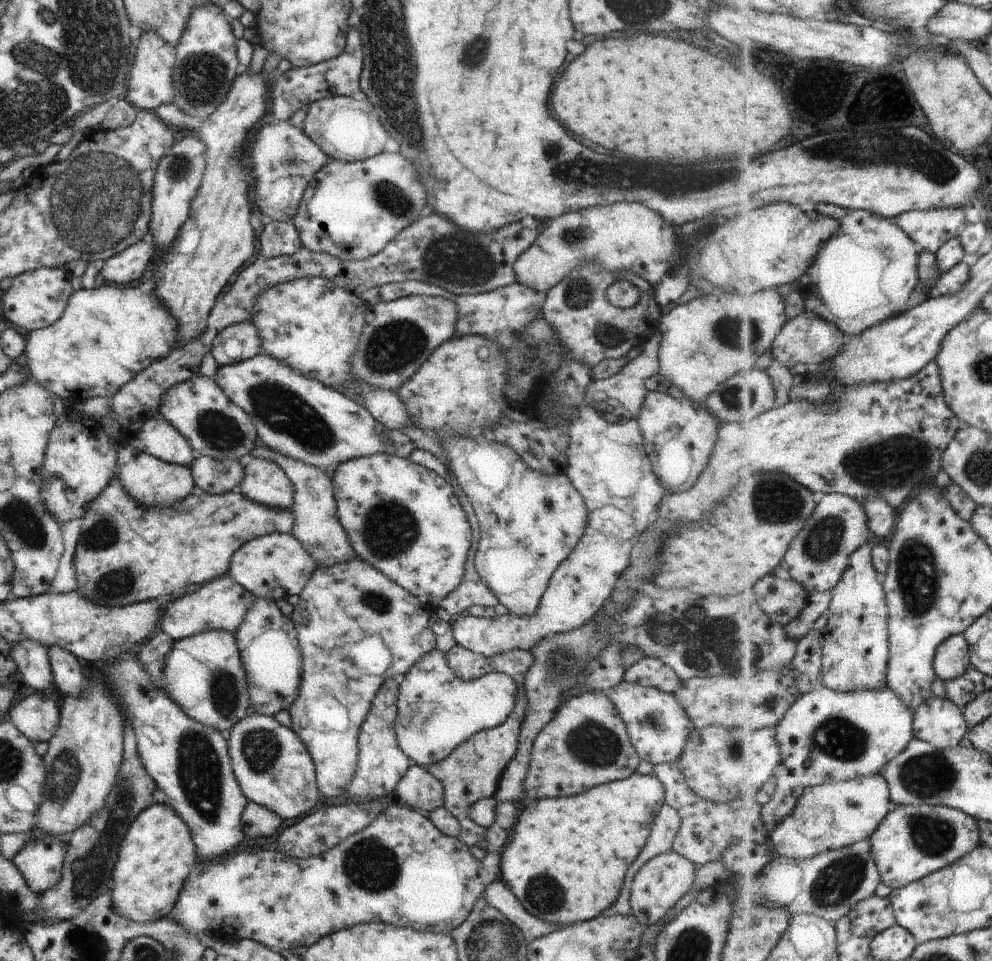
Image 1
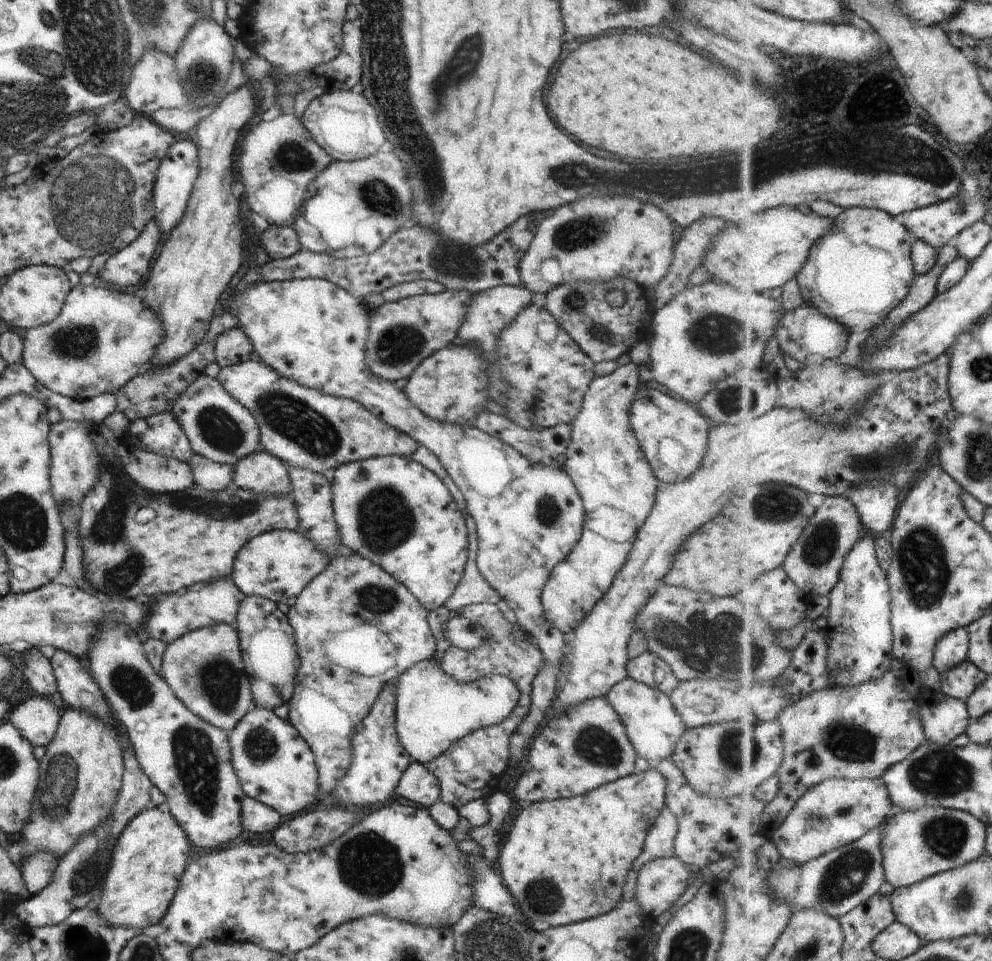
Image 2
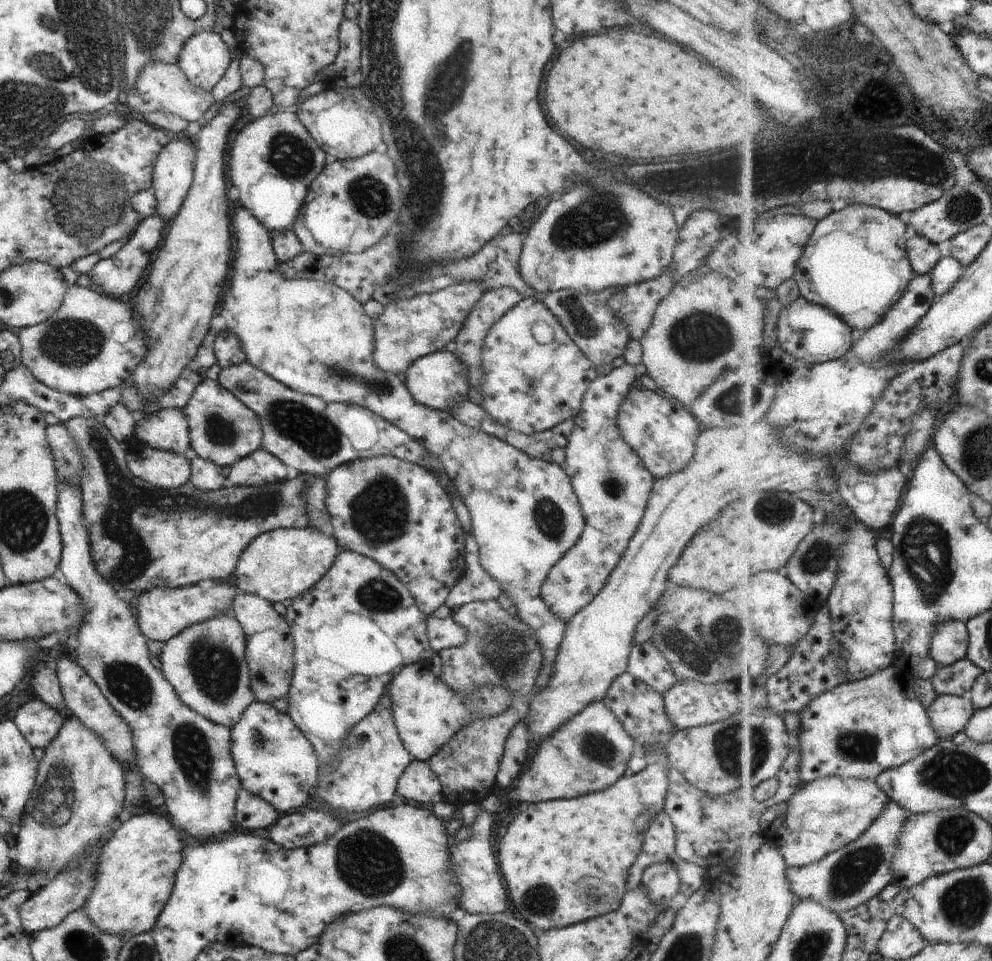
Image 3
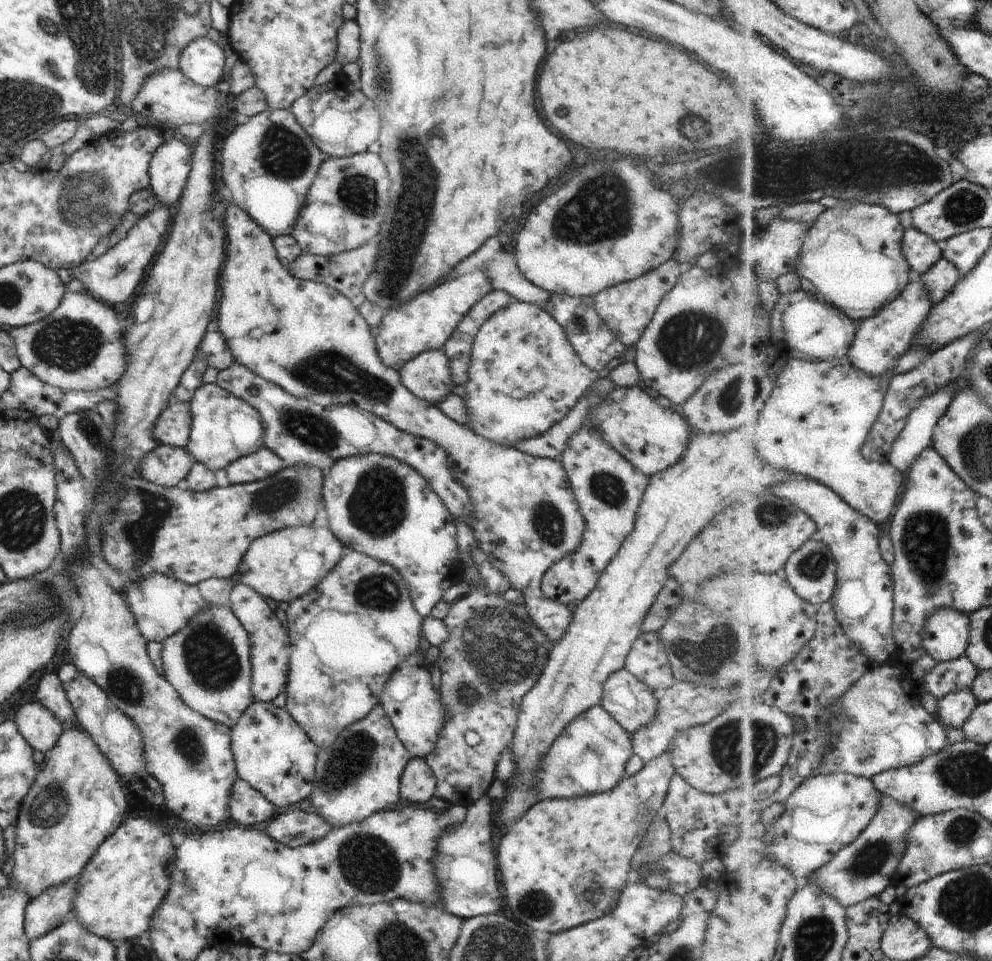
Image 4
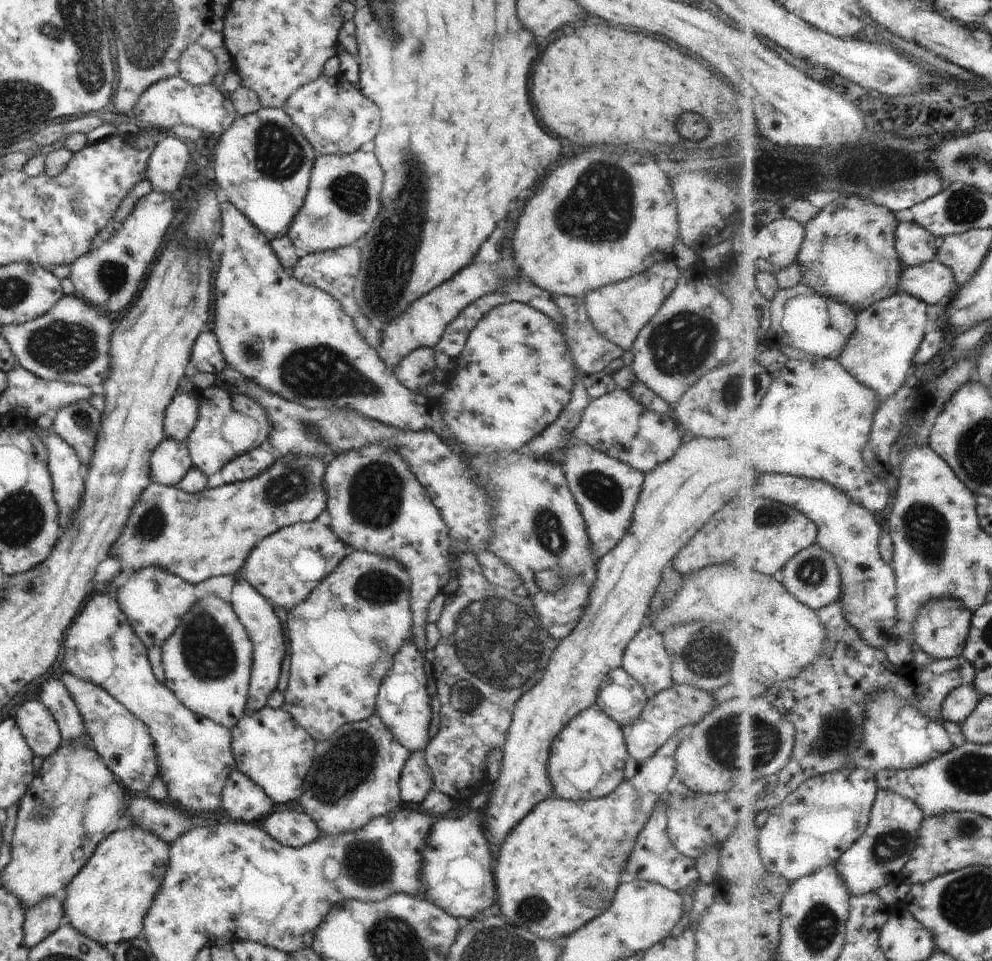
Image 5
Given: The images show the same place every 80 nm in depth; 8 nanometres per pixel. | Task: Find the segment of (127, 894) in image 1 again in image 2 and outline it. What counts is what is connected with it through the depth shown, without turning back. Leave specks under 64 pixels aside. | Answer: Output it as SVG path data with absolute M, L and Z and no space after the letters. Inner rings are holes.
M164 807L137 814L120 833L99 898L97 911L109 925L139 928L160 924L168 910L189 854L194 850L184 829Z

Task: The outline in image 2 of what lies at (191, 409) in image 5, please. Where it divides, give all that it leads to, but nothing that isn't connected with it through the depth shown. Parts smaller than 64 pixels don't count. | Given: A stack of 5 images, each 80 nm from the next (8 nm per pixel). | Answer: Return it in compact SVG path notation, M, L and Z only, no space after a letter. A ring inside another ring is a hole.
M168 411L132 421L128 434L136 448L161 457L187 462L194 455L186 433Z

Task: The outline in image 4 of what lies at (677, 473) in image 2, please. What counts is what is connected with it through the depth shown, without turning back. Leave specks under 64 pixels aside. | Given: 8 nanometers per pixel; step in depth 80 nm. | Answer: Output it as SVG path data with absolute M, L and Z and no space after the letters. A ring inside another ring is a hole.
M641 385L616 387L592 412L593 425L601 439L649 477L680 461L693 435L681 412L660 406Z

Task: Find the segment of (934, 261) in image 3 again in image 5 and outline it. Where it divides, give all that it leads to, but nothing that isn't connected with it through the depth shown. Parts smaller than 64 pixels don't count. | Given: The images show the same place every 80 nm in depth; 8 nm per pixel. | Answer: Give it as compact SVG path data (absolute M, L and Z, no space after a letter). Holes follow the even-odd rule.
M916 220L901 222L897 232L899 255L906 265L931 263L939 258L938 238Z

